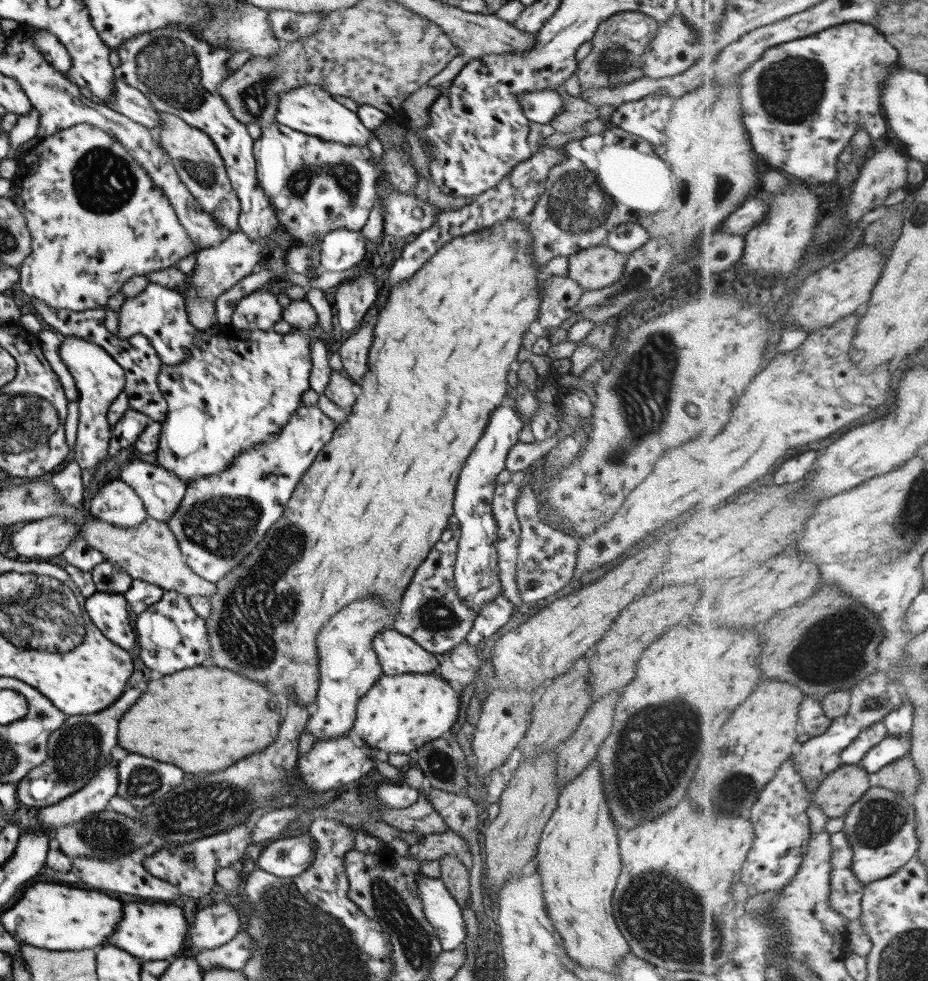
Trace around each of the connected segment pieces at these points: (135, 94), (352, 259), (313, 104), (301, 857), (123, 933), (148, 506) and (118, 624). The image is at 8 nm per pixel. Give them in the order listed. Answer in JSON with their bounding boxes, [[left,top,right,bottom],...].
[[104,78,160,129],[317,229,365,272],[274,85,372,145],[256,833,316,878],[103,902,187,961],[120,461,186,523],[84,591,135,651]]

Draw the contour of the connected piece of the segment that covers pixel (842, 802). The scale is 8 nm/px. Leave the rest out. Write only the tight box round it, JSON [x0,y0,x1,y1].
[816,763,870,819]

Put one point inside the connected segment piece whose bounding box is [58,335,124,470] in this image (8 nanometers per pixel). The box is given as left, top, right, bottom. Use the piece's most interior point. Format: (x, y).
(98, 379)

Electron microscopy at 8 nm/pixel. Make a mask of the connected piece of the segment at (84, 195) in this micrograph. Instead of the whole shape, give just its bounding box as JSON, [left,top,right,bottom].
[11,124,201,311]

